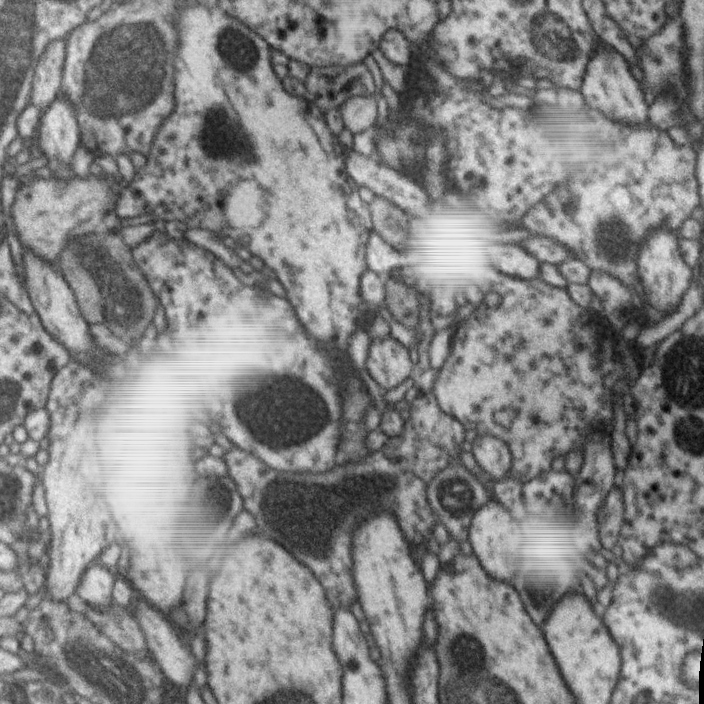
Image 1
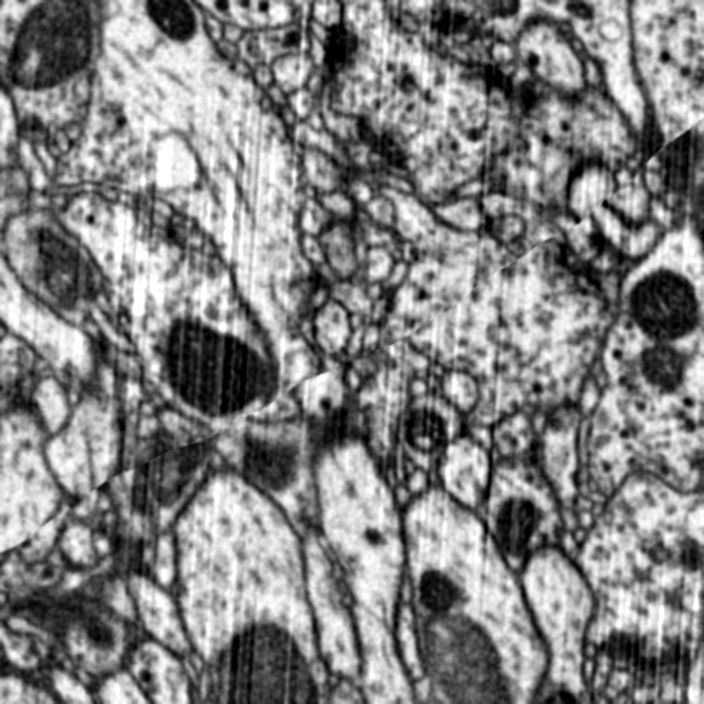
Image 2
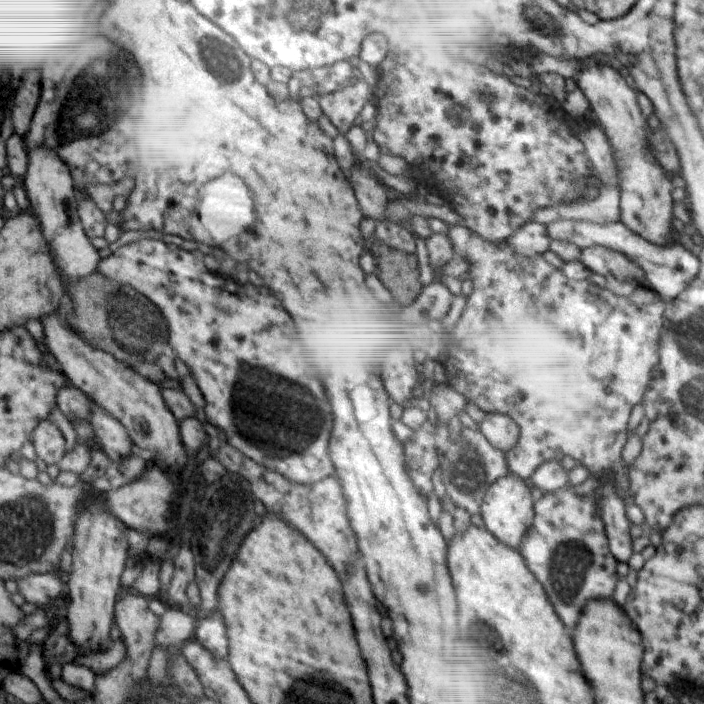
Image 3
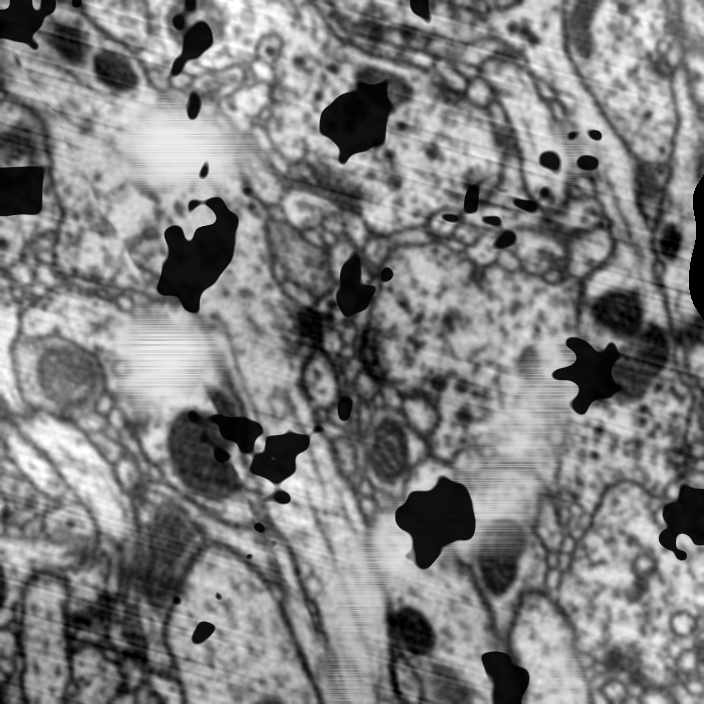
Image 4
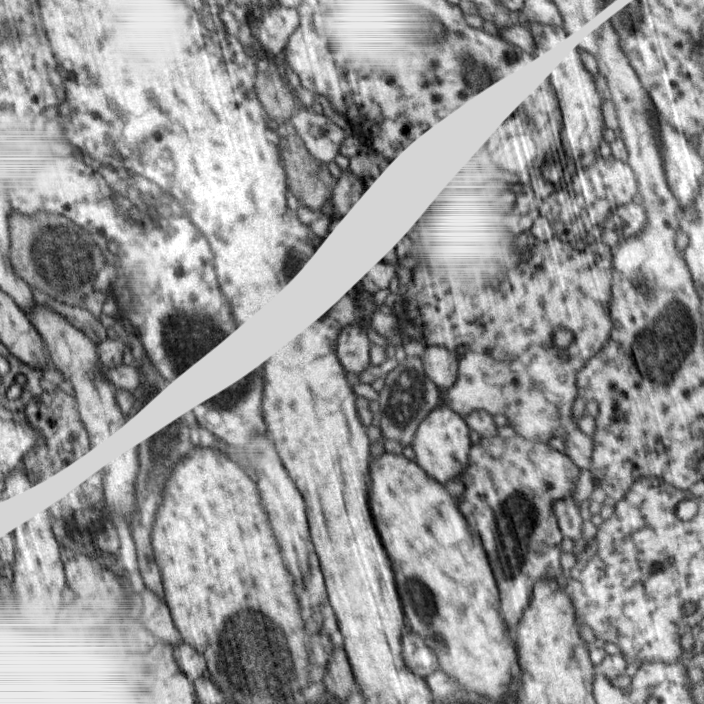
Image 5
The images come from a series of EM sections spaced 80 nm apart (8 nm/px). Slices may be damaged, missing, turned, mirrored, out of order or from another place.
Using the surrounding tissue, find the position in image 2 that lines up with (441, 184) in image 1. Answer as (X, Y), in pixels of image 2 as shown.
(379, 143)

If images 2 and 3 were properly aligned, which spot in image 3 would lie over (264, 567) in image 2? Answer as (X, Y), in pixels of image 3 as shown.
(319, 625)

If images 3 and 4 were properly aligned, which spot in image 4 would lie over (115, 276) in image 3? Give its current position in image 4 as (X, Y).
(46, 327)

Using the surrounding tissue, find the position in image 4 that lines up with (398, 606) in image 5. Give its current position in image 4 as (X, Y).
(384, 638)

